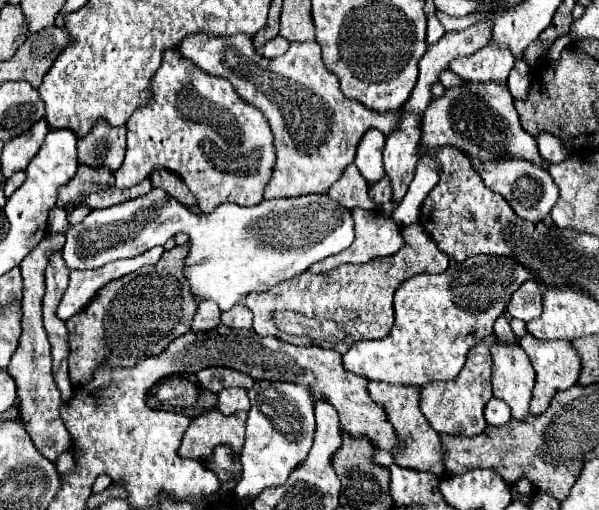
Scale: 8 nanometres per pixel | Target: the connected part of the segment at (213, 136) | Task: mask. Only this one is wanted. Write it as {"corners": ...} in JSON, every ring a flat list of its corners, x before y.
{"corners":[[167,51,163,63,153,77,153,101,147,107,137,109,127,121,127,155,119,171,115,173,115,187,127,189,151,175,153,169,163,167,175,171,197,199,201,213,211,213,221,203,257,205,263,199,263,189,271,177,275,163,273,133,265,115,239,99,231,83,223,77,213,77,197,69,177,51]]}

